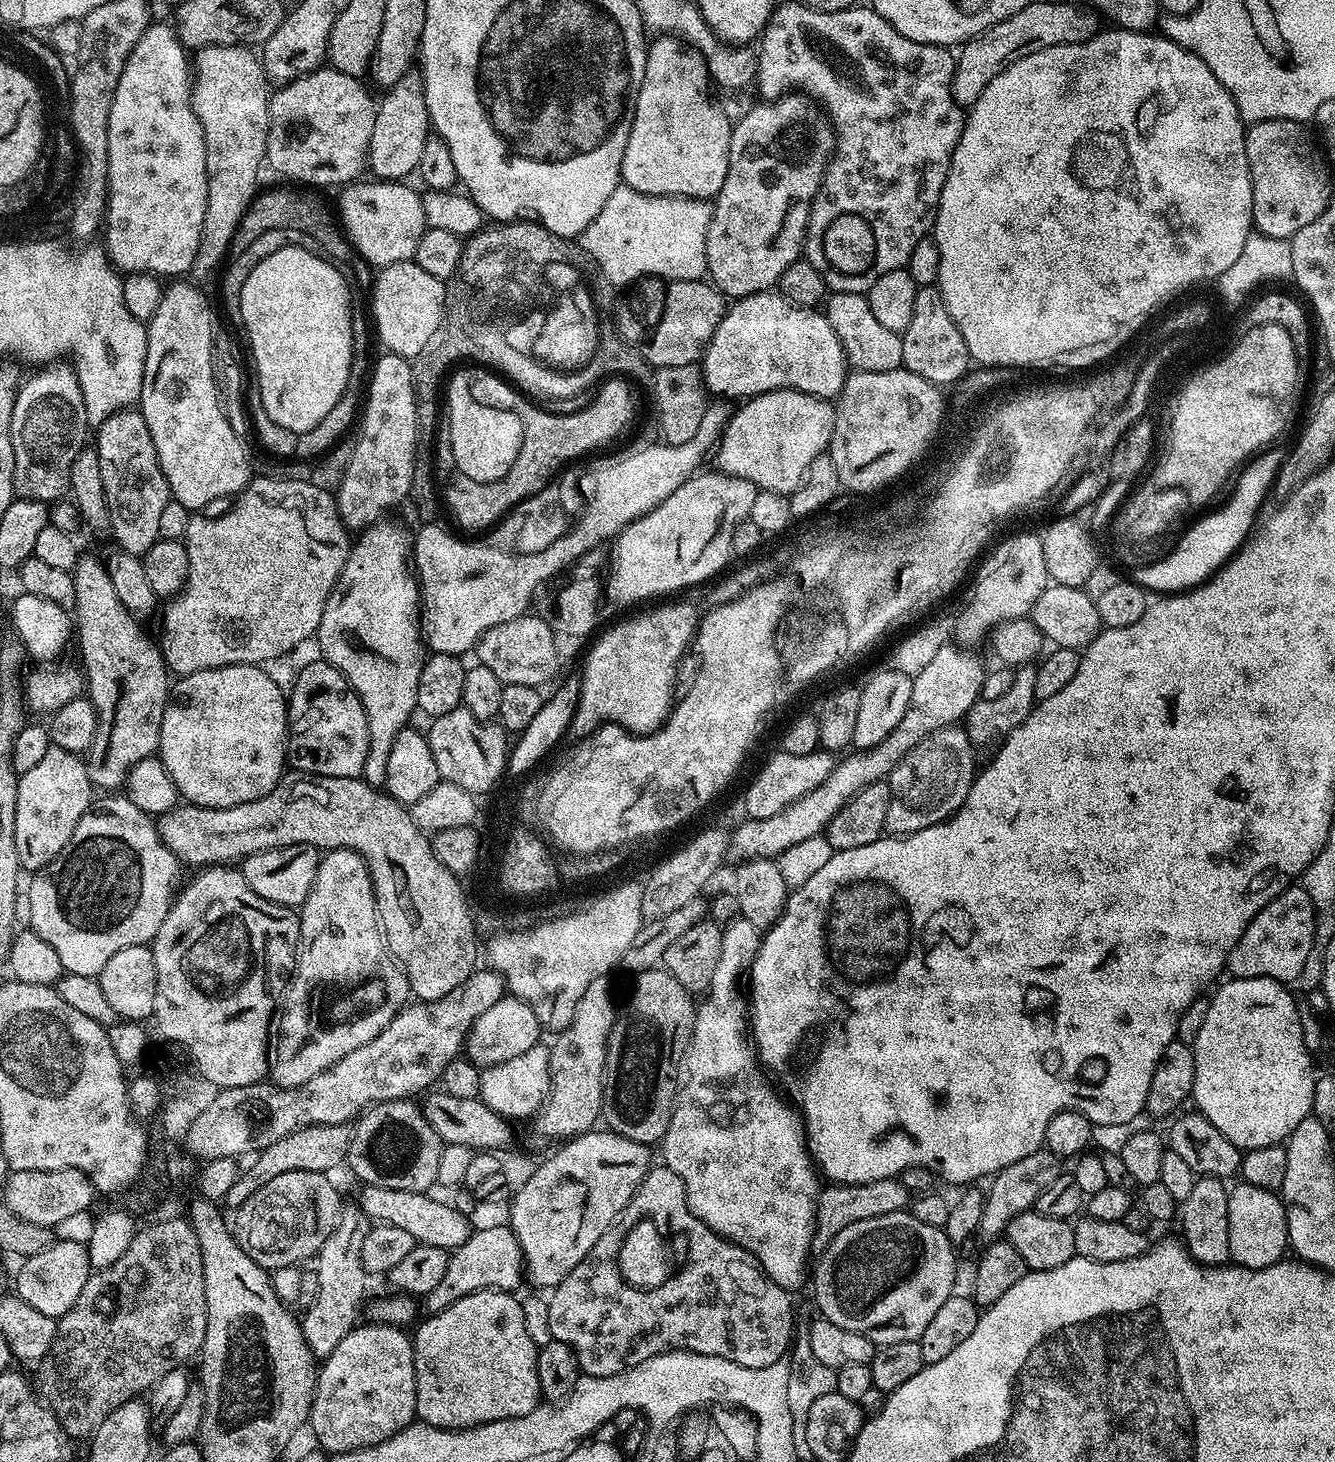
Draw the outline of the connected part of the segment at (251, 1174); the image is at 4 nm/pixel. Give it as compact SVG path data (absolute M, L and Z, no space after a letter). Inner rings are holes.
M328 1126L319 1128L299 1128L297 1132L291 1132L286 1138L278 1138L274 1146L263 1148L255 1157L256 1160L249 1168L245 1167L240 1176L230 1186L230 1190L224 1196L223 1203L229 1204L232 1210L238 1209L256 1190L260 1190L266 1183L273 1181L278 1175L287 1171L318 1171L331 1173L331 1168L343 1165L348 1158L348 1136L335 1136L333 1129Z

